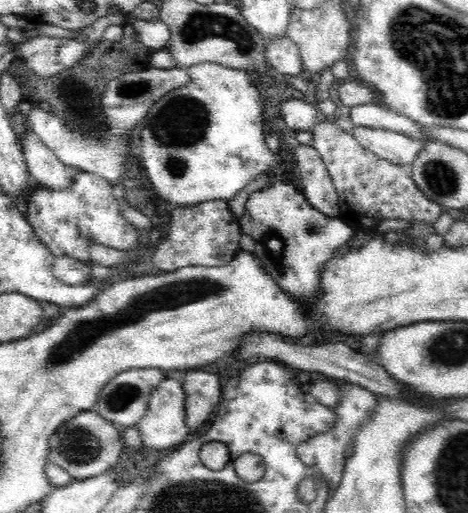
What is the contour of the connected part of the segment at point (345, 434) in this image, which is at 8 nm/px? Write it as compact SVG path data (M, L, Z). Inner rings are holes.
M341 379L335 381L340 388L340 403L333 410L336 414L334 425L326 433L310 437L308 441L302 441L297 447L300 461L321 473L321 477L325 479L329 487L330 495L338 489L342 479L345 461L347 460L344 457L344 449L353 444L359 427L368 421L368 418L373 414L375 407L379 404L377 399L380 397L377 393L368 391L355 383L351 383L351 381L342 381Z

